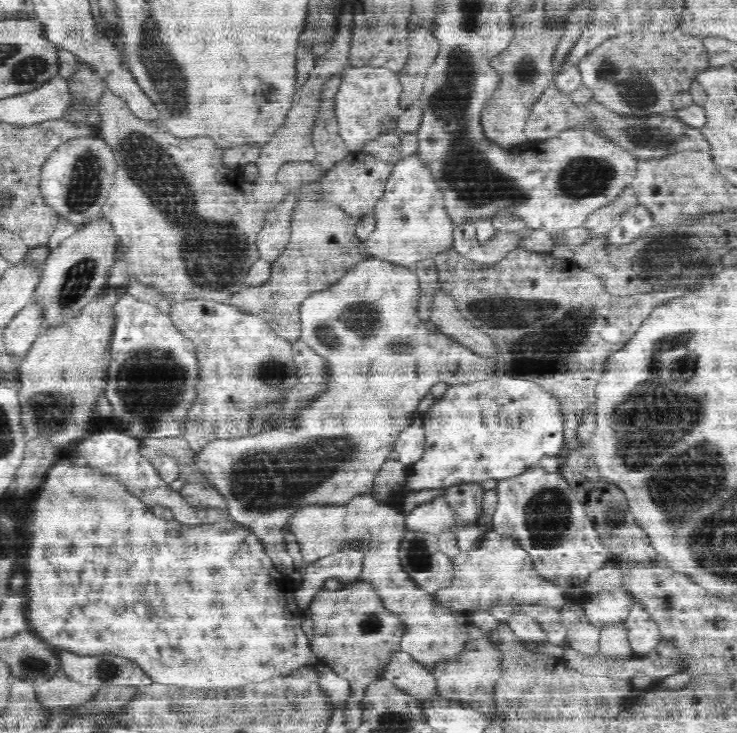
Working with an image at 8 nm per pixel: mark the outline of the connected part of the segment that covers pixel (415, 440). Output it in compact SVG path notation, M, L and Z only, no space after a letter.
M414 420L398 436L400 438L394 443L394 450L399 454L397 464L409 468L422 458L426 450L422 420Z

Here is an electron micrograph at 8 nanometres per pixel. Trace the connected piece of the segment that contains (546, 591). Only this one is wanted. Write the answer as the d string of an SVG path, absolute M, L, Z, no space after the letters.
M494 530L484 533L476 550L461 552L454 558L456 570L450 586L434 592L436 607L446 608L458 616L470 616L496 606L508 604L536 604L546 608L562 608L566 592L550 580L538 576L532 570L531 557L524 551L520 541L512 536L499 534Z

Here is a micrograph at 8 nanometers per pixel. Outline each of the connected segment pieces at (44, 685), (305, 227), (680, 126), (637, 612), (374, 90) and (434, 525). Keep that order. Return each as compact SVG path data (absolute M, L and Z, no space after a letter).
M60 668L58 674L40 681L40 684L36 687L37 697L50 709L54 706L66 708L74 704L84 704L94 698L94 694L100 690L94 684L74 680L64 672L65 670Z
M304 200L299 209L293 214L291 226L291 239L282 252L272 264L272 280L262 282L260 288L244 288L242 292L234 294L227 303L236 306L236 309L246 314L258 314L268 322L278 324L278 334L282 338L288 338L294 342L300 336L300 320L298 320L298 306L311 294L327 290L334 283L337 283L357 262L369 257L364 242L355 233L356 219L347 215L338 207L330 207L318 201Z
M556 76L550 86L538 96L532 105L530 114L524 122L522 134L528 142L549 144L552 138L564 131L572 129L592 129L599 138L606 138L612 145L630 153L633 157L642 160L658 160L683 152L705 152L712 150L712 145L704 136L702 127L696 128L684 122L675 111L665 111L658 114L634 116L612 112L602 104L574 104L570 96L557 86Z
M632 594L632 606L628 616L628 638L634 652L648 654L660 644L662 634L652 613L640 602L641 600Z
M351 67L346 72L344 82L335 96L335 113L339 135L349 151L363 151L368 144L376 142L381 134L397 131L397 118L401 111L399 102L403 90L398 73L388 69L380 67L354 69Z
M440 497L426 504L420 504L404 515L404 527L412 532L420 531L437 535L442 530L446 530L452 521L452 510L447 508L443 498Z

